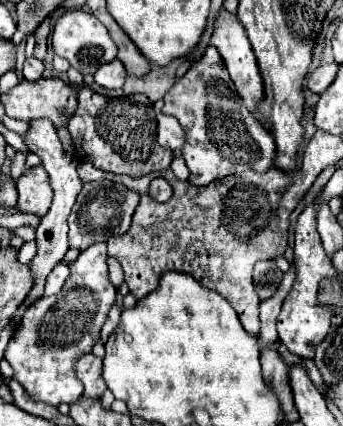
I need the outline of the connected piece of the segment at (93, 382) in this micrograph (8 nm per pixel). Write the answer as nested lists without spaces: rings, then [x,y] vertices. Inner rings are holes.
[[[83,353],[81,357],[77,357],[73,369],[77,373],[77,379],[85,387],[85,391],[83,391],[85,397],[99,399],[107,391],[107,385],[103,383],[103,377],[101,377],[101,359],[99,357],[95,357],[91,353]]]

